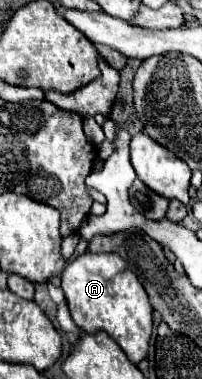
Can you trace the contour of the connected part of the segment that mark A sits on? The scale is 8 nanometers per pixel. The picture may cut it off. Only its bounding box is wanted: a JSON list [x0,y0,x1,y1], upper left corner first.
[62,253,152,363]

